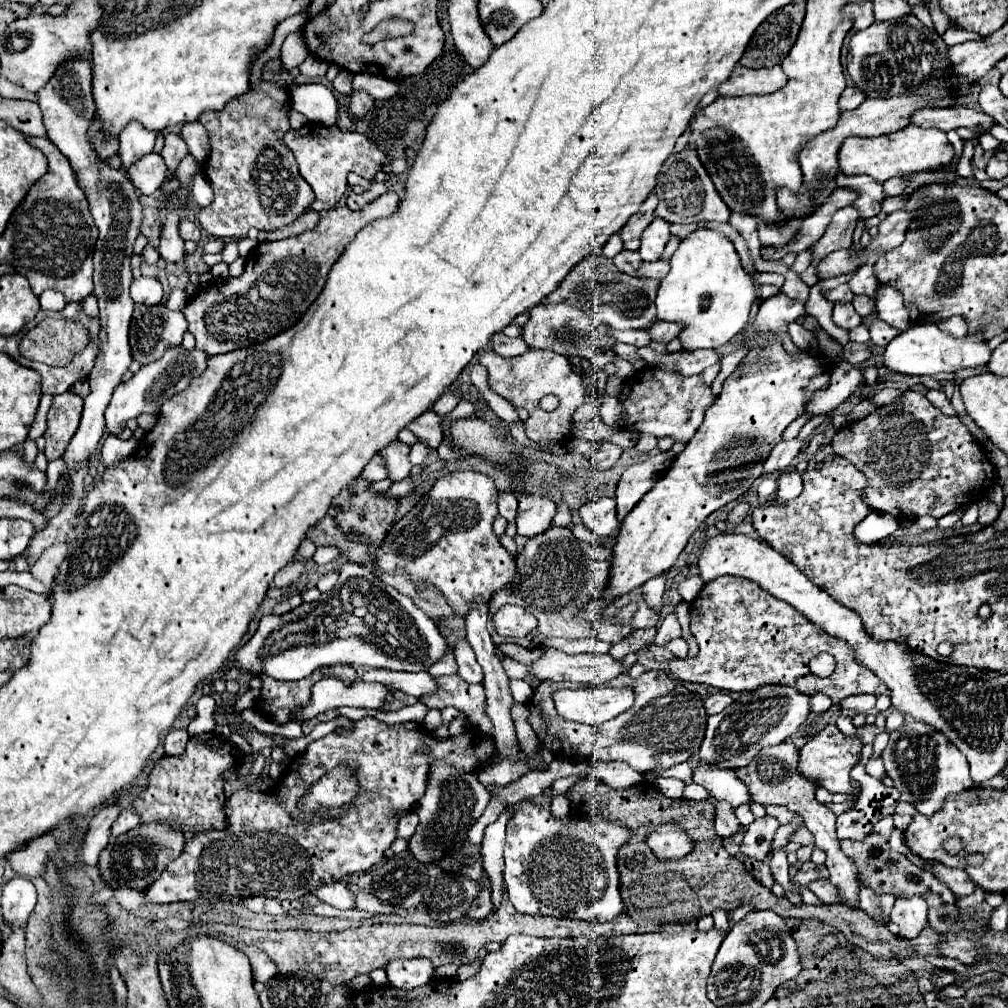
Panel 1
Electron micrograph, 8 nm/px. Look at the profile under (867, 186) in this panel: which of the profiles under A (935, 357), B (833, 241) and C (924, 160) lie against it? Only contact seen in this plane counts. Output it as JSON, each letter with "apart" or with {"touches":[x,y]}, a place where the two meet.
{"A":"apart","B":{"touches":[855,209]},"C":{"touches":[861,174]}}

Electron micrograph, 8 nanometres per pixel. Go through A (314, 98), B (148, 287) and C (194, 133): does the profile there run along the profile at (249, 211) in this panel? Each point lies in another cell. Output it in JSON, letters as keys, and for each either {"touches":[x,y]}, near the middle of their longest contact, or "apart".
{"A":{"touches":[289,97]},"B":"apart","C":{"touches":[209,140]}}

